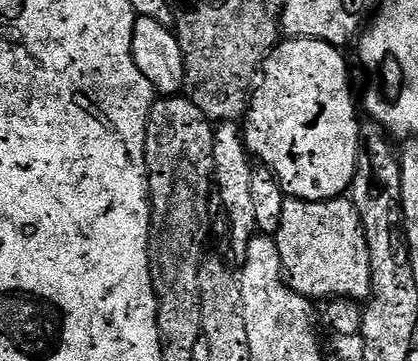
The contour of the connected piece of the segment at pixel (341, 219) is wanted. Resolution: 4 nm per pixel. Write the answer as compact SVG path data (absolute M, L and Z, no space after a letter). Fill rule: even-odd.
M341 196L325 202L288 198L282 208L281 227L274 237L288 286L303 298L371 298L370 252L362 220L351 197Z

